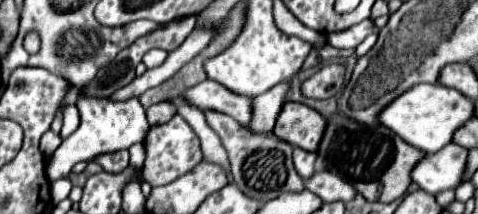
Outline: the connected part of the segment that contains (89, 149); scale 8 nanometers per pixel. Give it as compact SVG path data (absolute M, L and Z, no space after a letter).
M136 98L136 110L104 110L104 112L80 112L80 126L74 134L70 134L68 138L62 140L62 144L58 146L58 150L50 156L48 166L46 166L46 174L48 180L58 180L58 178L66 178L70 174L70 168L76 162L90 162L92 158L96 158L98 154L104 152L114 152L114 150L122 150L122 148L130 148L136 142L144 142L146 132L150 130L150 124L146 120L144 108L140 104L140 100Z

